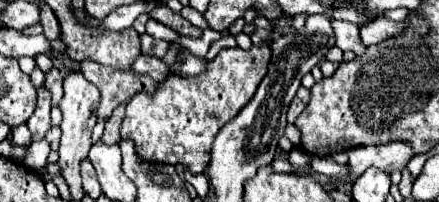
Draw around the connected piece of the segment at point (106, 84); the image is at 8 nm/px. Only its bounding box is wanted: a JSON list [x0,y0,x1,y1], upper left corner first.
[80,60,156,120]

